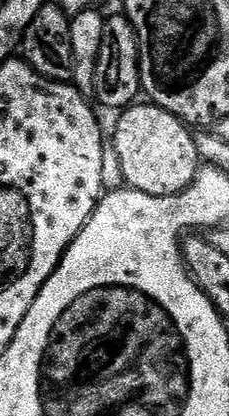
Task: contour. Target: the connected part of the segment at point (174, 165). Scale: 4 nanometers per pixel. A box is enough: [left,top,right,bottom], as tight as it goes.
[112,104,200,198]

